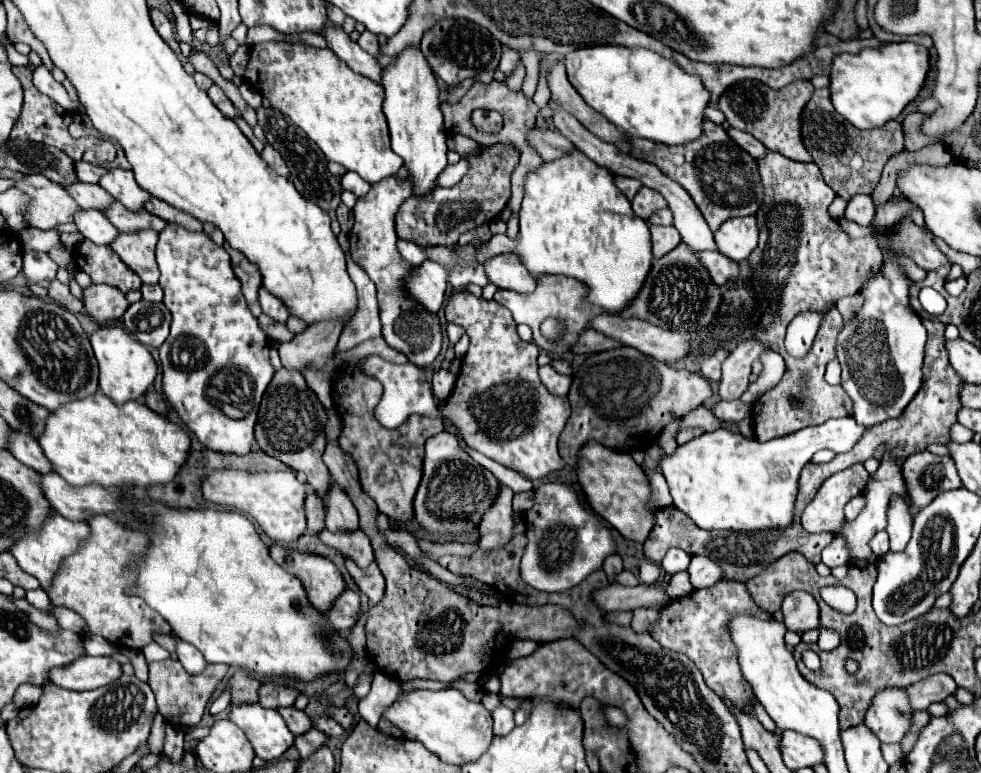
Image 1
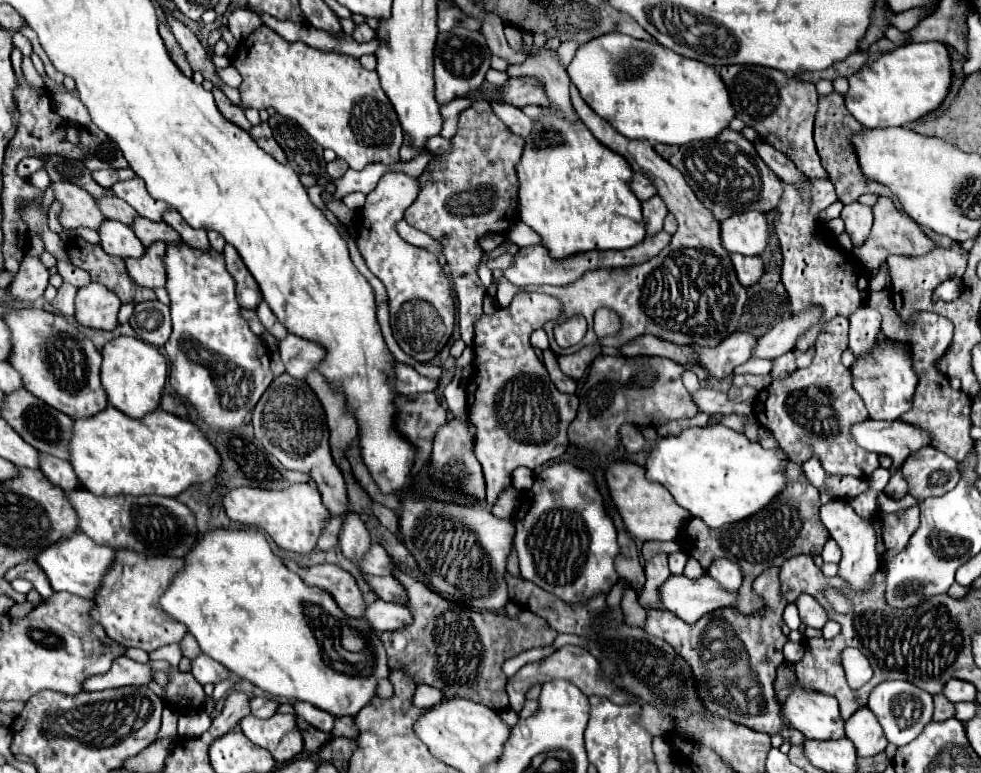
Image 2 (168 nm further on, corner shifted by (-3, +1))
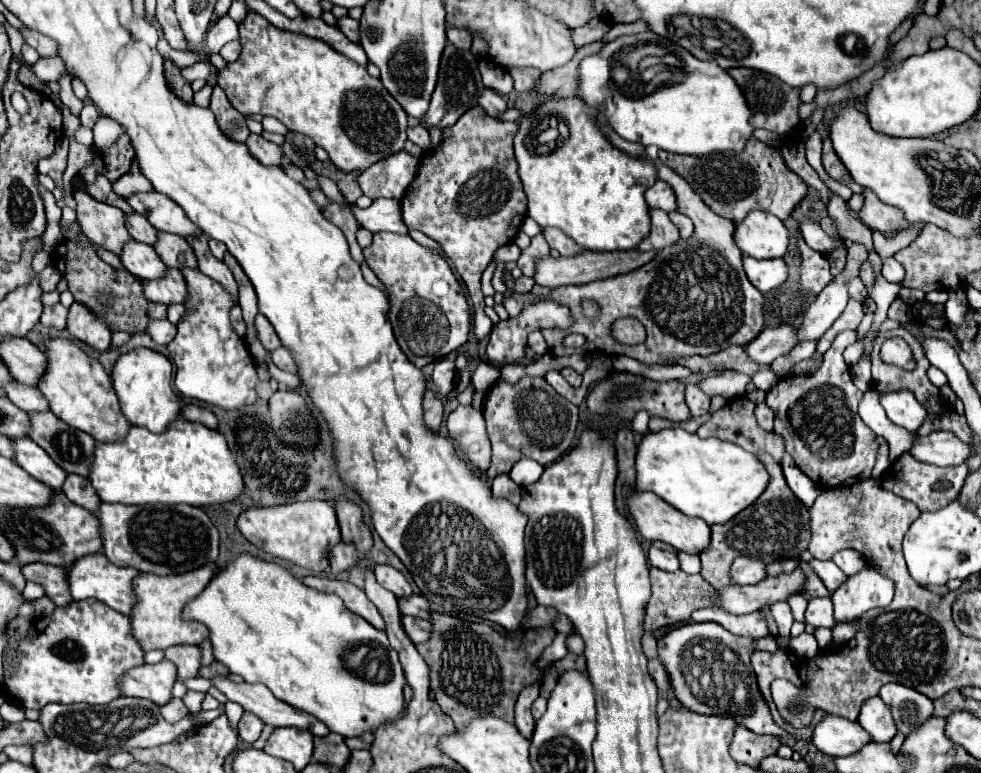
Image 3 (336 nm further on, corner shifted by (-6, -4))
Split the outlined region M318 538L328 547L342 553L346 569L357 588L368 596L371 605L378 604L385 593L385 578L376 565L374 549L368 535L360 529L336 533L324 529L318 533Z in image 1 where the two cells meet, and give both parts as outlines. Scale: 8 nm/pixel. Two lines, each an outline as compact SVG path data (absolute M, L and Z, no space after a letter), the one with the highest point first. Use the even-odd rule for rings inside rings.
M324 529L318 533L318 538L328 547L341 552L344 559L353 560L358 568L366 569L369 564L375 562L374 549L370 539L360 529L355 532L336 533Z
M345 559L346 569L354 579L357 588L366 594L371 605L378 604L385 593L385 578L376 562L369 564L366 569L358 568L353 560Z

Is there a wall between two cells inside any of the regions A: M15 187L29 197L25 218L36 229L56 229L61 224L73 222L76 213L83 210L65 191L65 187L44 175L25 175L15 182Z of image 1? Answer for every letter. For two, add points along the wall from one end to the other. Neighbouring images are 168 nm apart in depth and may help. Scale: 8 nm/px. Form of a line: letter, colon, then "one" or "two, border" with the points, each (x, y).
A: one

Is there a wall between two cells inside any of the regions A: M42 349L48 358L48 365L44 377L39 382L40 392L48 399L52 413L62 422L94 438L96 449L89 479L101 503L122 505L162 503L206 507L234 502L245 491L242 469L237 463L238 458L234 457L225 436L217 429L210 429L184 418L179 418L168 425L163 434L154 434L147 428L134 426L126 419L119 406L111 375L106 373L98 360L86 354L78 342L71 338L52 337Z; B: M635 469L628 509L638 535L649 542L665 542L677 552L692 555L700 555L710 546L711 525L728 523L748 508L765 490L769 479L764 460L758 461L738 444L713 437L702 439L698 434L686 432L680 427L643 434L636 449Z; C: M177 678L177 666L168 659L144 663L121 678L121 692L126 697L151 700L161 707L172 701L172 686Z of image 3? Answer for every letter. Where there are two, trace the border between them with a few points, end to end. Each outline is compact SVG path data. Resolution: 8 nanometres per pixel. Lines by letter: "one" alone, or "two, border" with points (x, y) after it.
A: two, border (133, 425), (121, 441), (96, 443)
B: two, border (631, 491), (653, 491), (688, 516), (701, 517), (709, 526)
C: one

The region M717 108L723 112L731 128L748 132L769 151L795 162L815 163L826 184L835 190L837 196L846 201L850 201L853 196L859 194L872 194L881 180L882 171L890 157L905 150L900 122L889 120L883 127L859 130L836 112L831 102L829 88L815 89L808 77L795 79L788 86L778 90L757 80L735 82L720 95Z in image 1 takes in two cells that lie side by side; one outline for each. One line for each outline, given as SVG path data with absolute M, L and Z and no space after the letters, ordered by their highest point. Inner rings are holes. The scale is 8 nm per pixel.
M808 77L775 90L757 80L741 80L728 86L720 95L717 108L720 109L731 128L748 132L759 140L766 149L776 152L786 159L809 163L812 155L806 150L801 136L801 112L810 101L815 87Z
M828 87L815 89L805 104L801 112L801 136L826 184L846 201L859 194L872 194L890 157L905 150L900 122L889 120L883 127L859 130L836 112Z

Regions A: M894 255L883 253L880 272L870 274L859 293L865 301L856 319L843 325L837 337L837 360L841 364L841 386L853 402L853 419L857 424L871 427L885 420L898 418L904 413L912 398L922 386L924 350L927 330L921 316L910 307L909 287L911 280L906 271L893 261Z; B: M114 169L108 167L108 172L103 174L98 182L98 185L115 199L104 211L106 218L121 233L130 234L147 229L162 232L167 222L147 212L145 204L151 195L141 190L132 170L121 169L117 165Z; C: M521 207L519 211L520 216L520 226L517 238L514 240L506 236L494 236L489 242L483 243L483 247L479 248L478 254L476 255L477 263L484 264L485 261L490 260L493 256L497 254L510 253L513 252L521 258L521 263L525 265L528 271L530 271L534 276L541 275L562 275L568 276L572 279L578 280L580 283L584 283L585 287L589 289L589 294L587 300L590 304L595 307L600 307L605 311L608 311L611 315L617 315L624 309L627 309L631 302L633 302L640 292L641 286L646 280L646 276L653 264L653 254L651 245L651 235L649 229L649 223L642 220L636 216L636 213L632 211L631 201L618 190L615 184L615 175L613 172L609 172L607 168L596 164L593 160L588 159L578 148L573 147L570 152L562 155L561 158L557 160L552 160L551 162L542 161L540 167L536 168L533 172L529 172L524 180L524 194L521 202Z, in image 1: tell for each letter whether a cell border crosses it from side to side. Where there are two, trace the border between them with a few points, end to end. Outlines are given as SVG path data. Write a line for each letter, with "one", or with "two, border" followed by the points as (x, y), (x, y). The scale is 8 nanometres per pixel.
A: one
B: two, border (115, 201), (119, 201), (133, 211), (145, 209)
C: one

